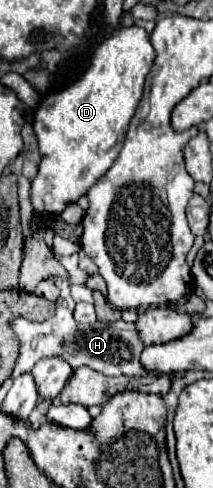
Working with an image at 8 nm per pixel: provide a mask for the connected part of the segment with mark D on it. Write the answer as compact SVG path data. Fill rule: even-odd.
M127 25L119 27L109 39L103 39L93 55L91 63L85 69L85 73L67 89L47 95L33 119L33 129L39 141L39 173L31 183L31 203L35 213L39 215L59 215L69 203L75 203L81 195L87 193L87 189L113 165L115 157L119 155L119 149L123 147L129 121L137 109L137 103L143 95L145 77L151 71L155 61L155 49L149 41L149 33L139 25Z

